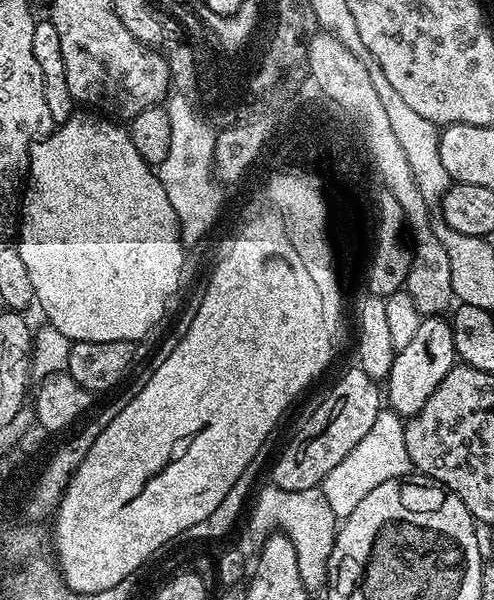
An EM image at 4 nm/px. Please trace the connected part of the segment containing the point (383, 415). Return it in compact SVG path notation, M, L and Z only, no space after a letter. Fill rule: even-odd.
M381 409L366 436L320 484L332 513L338 519L348 517L358 504L379 484L401 480L412 469L406 452L403 418L391 409ZM408 472L408 473L407 473Z

